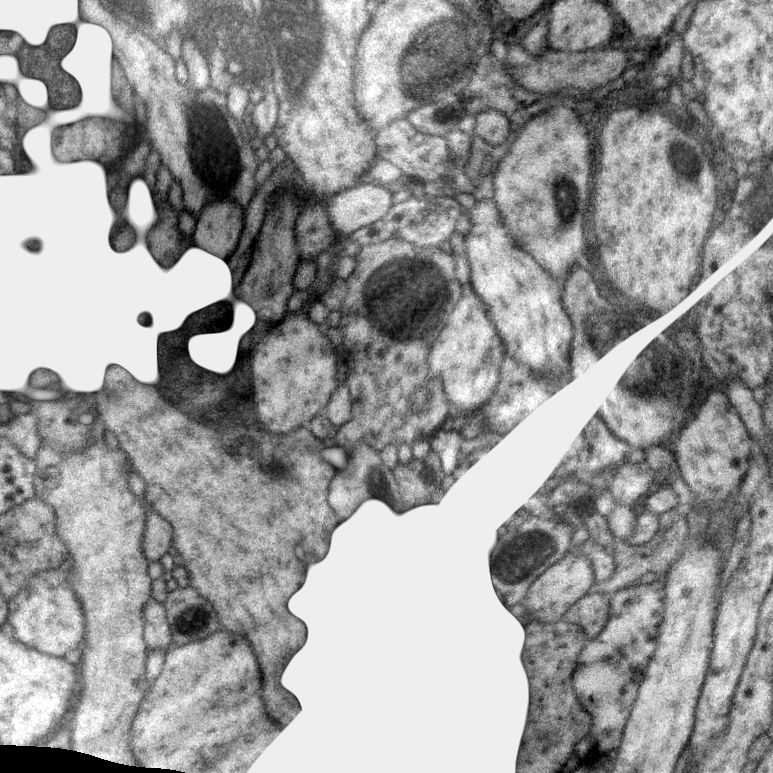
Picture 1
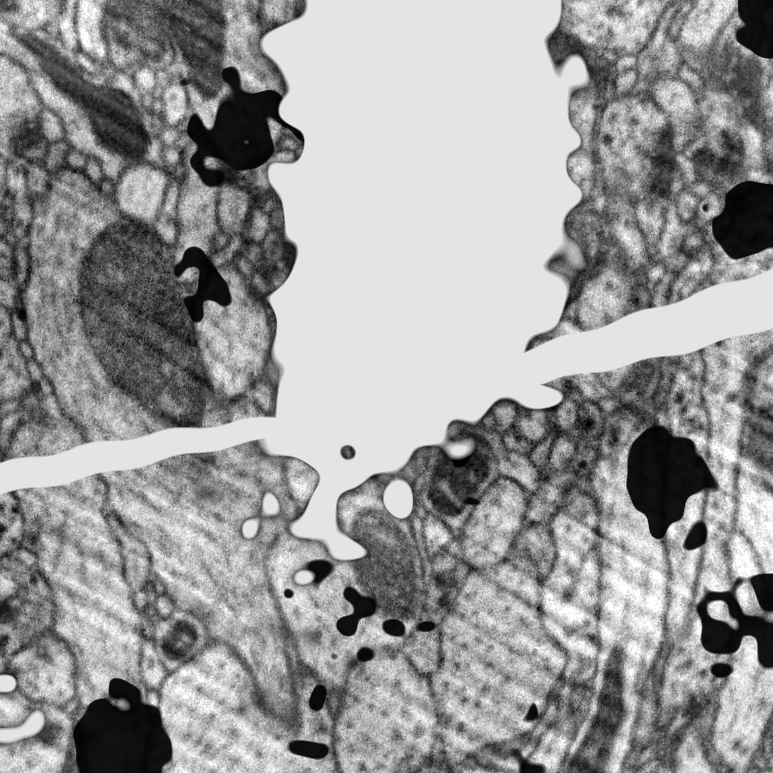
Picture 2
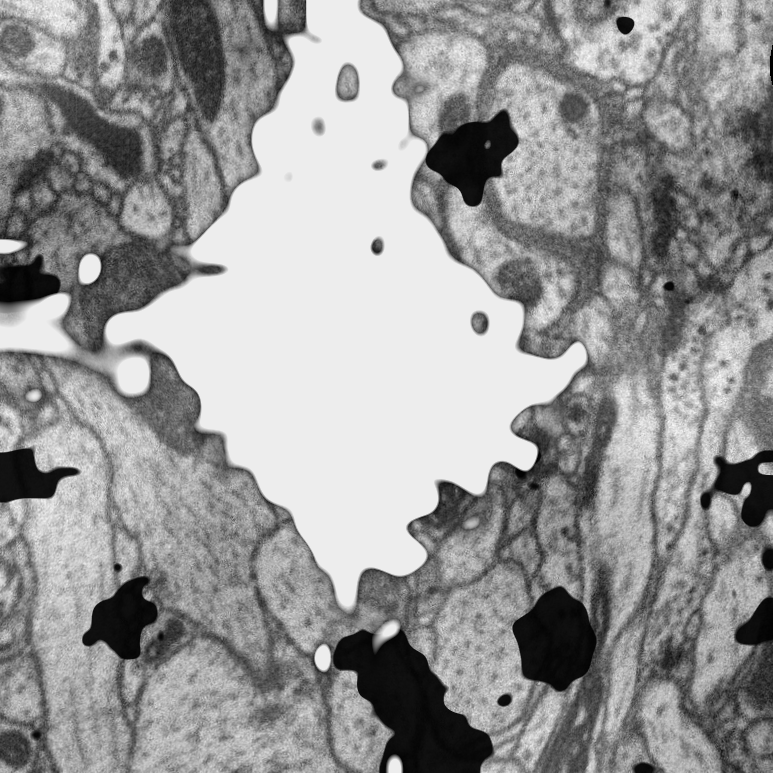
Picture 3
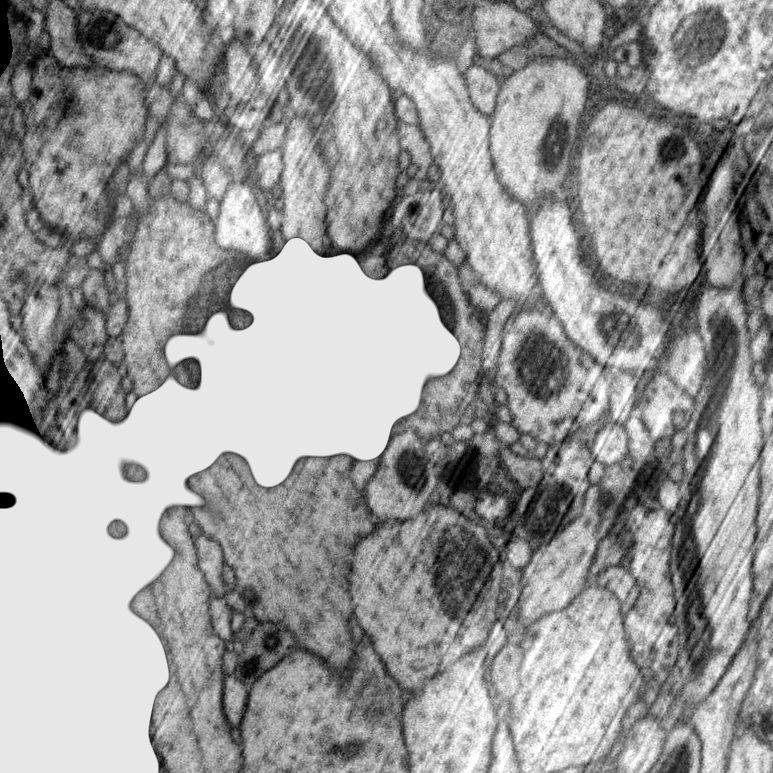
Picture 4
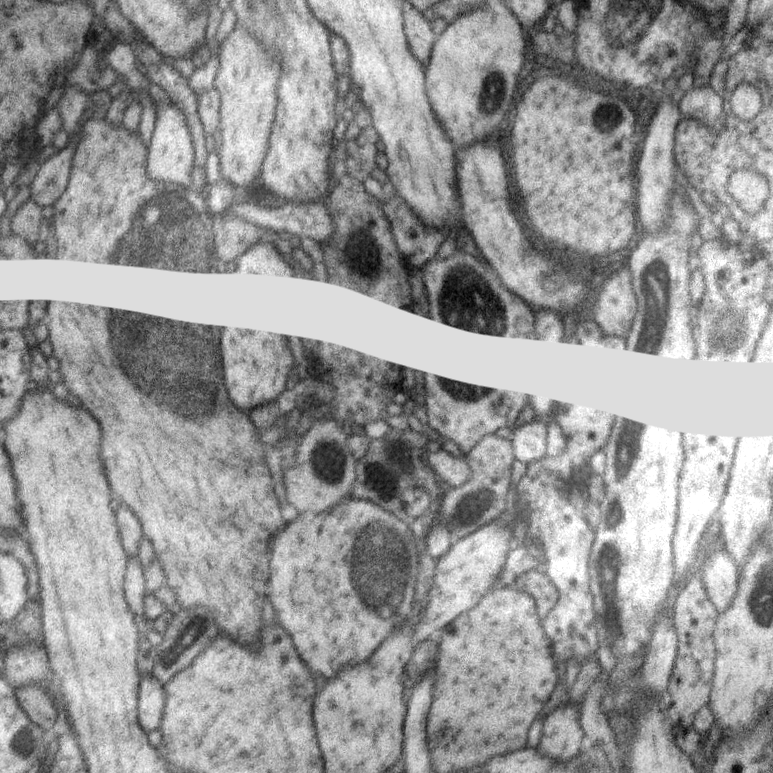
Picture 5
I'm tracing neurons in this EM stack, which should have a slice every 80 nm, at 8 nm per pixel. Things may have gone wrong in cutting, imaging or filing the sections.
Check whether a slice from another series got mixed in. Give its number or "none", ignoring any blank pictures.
none

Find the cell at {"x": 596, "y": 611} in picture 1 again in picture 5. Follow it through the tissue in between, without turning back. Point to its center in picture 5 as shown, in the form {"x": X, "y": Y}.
{"x": 536, "y": 583}

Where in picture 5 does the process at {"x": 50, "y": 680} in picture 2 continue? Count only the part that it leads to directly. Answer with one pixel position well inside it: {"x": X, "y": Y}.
{"x": 39, "y": 705}

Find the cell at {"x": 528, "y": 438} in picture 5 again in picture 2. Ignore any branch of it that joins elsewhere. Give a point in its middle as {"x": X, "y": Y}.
{"x": 534, "y": 426}

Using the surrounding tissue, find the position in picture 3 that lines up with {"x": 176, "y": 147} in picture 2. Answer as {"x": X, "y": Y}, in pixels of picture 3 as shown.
{"x": 182, "y": 172}

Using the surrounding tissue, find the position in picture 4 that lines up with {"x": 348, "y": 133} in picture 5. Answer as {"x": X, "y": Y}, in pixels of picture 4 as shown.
{"x": 409, "y": 193}

